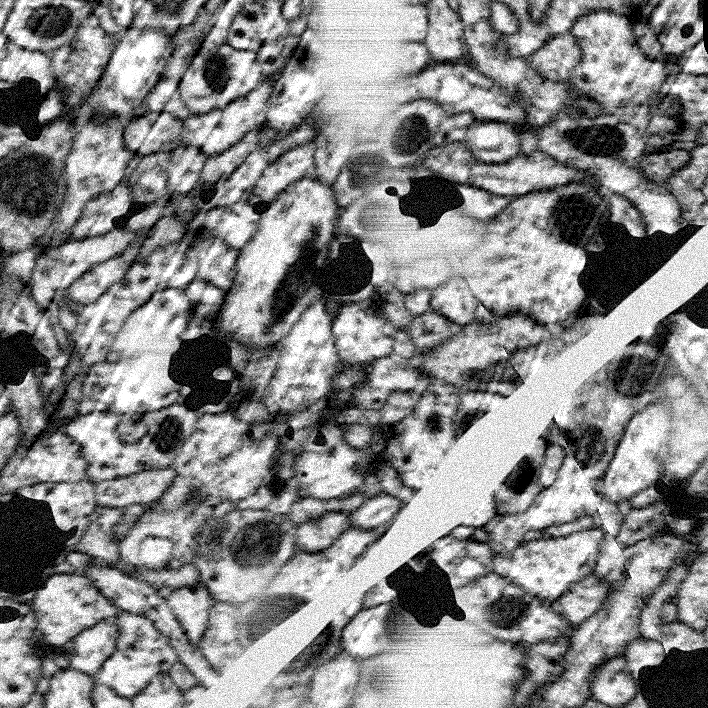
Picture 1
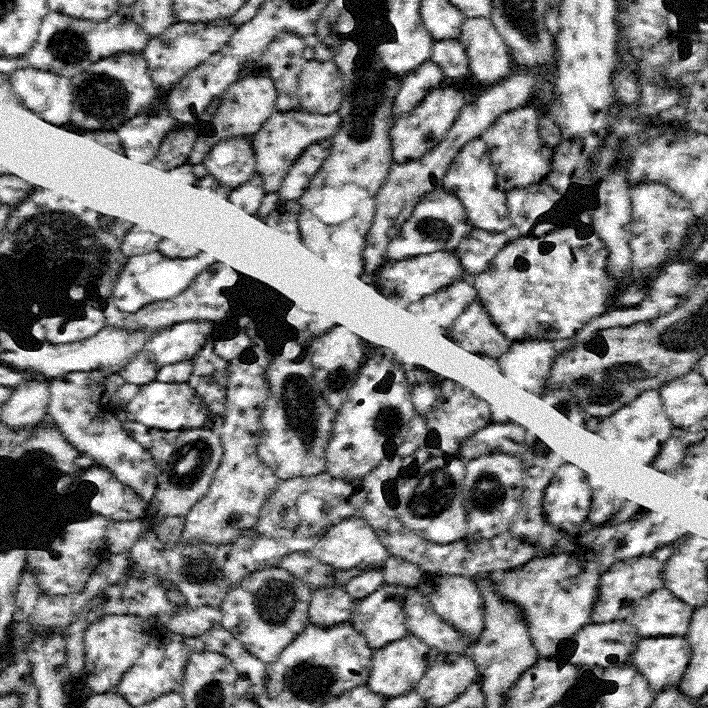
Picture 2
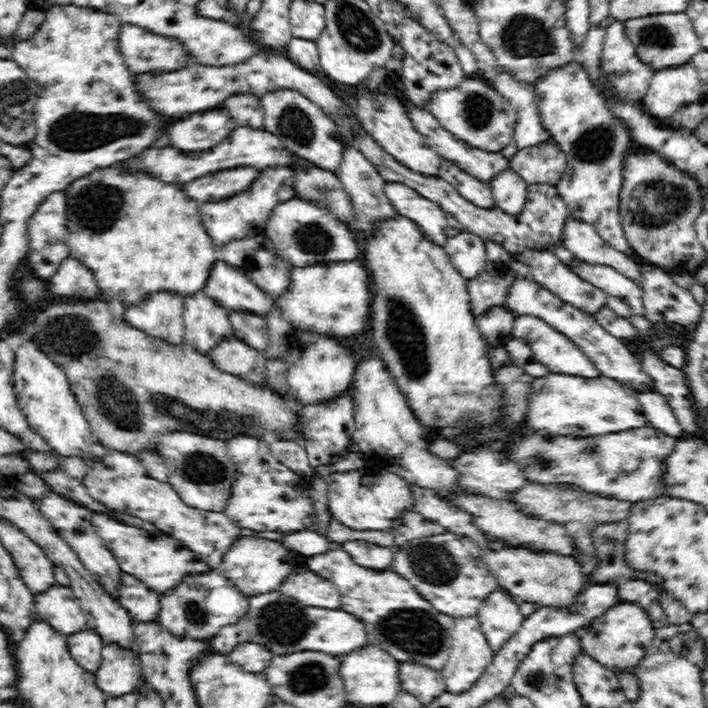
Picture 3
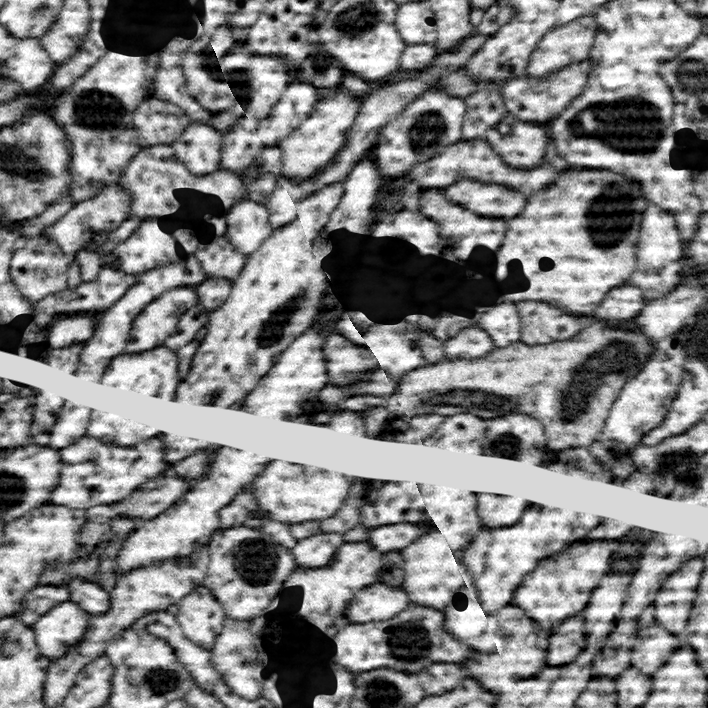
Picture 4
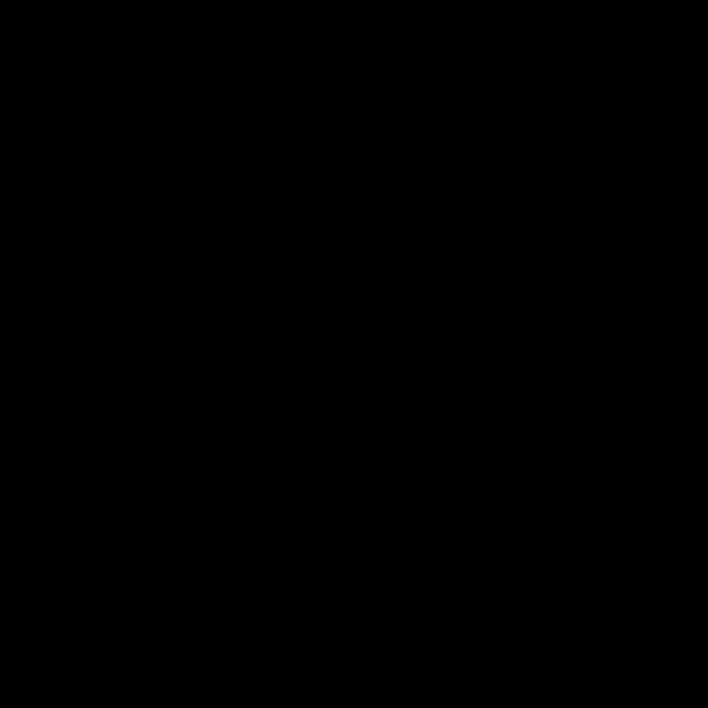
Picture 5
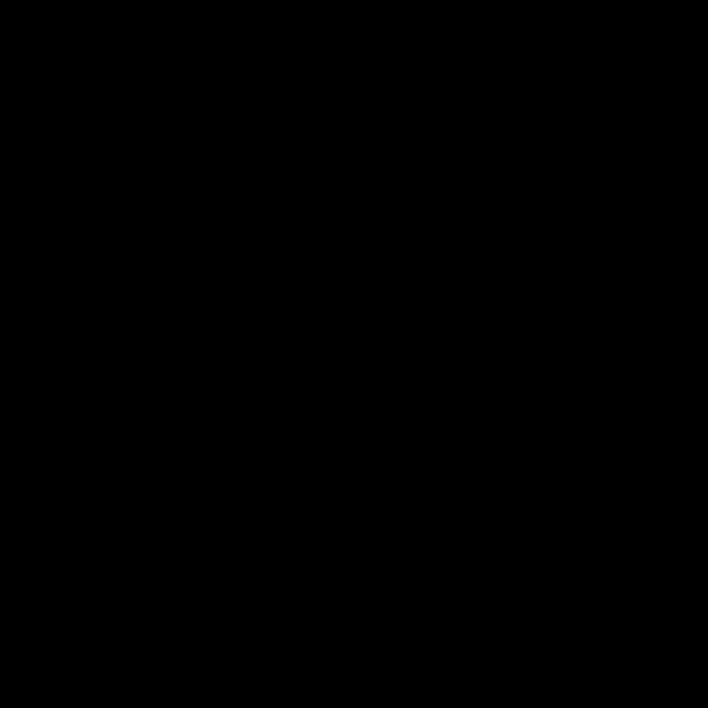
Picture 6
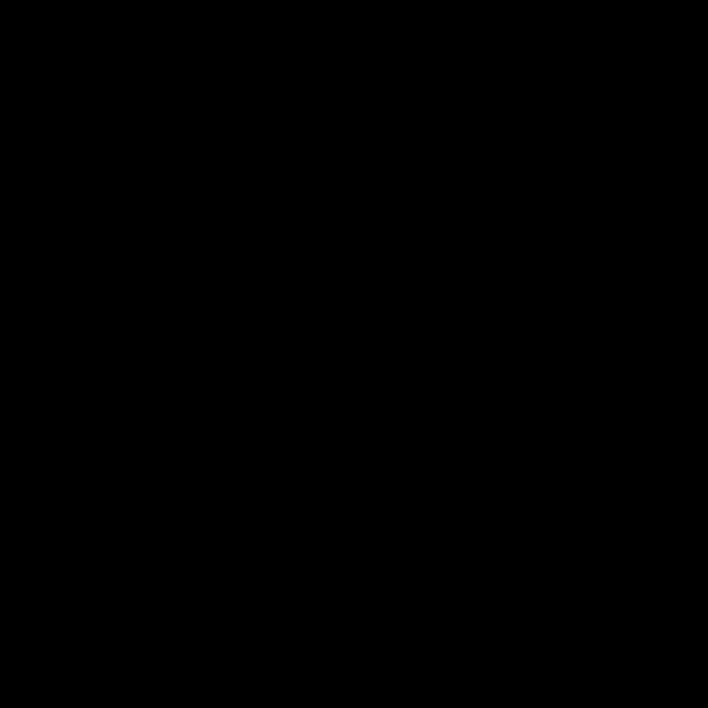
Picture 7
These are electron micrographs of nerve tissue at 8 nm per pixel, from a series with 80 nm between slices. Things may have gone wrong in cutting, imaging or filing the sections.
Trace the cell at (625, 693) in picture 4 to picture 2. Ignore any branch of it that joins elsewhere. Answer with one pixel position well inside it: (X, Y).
(660, 662)

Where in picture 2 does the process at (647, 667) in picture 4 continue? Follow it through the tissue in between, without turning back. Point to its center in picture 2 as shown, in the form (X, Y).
(660, 614)

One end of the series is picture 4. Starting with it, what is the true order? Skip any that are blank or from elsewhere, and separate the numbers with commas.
4, 3, 1, 2

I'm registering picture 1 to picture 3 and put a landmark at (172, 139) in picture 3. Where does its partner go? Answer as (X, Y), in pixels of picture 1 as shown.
(519, 150)

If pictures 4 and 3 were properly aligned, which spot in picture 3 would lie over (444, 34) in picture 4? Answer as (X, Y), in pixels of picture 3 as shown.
(283, 25)

